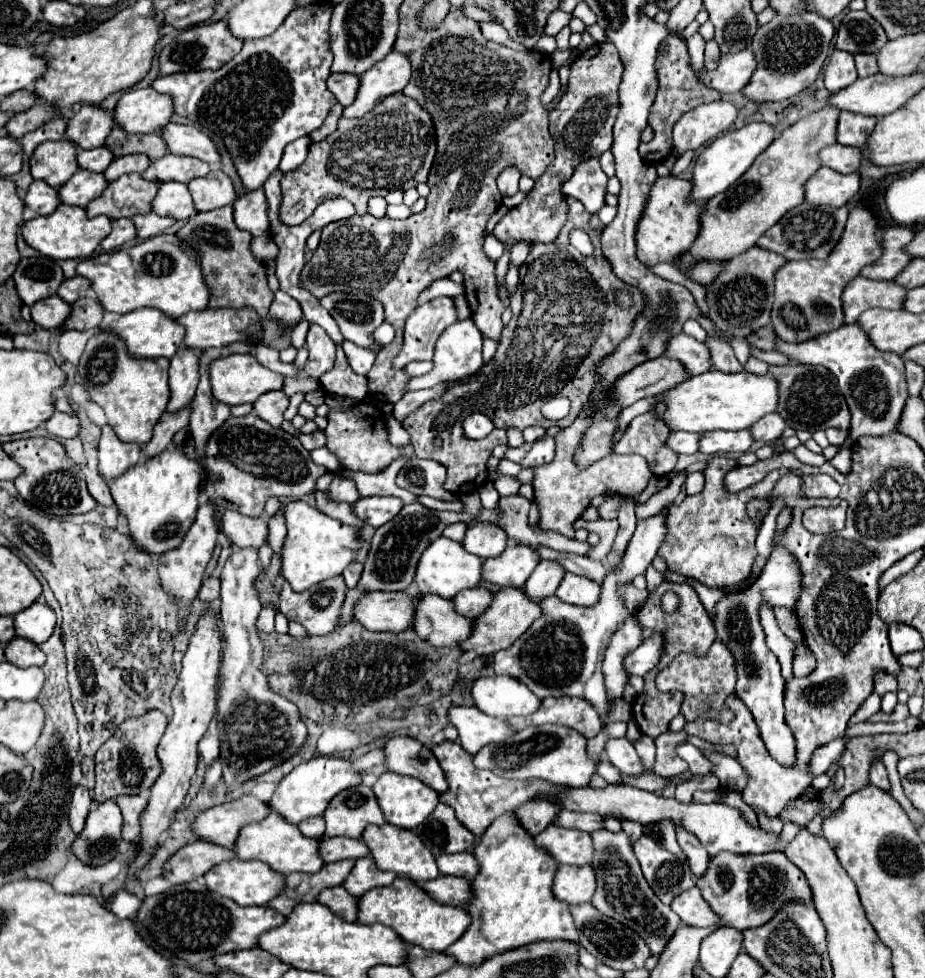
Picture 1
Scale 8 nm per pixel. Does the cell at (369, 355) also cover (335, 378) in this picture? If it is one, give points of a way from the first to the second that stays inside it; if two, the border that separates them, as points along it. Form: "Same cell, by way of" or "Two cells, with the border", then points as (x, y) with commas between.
Two cells, with the border (340, 346), (344, 350), (346, 359), (349, 361), (350, 367), (357, 374), (366, 375)

